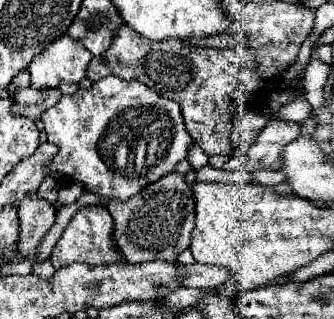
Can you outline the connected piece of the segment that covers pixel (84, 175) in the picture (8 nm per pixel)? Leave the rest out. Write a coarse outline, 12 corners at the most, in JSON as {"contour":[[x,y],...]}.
{"contour":[[109,75],[41,115],[47,165],[107,207],[175,171],[175,101]]}

